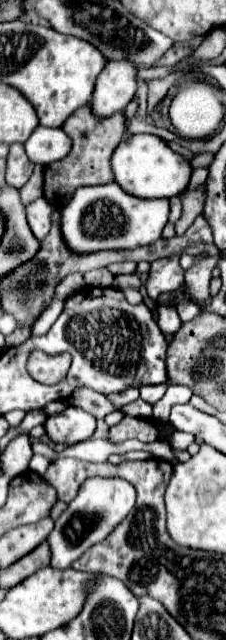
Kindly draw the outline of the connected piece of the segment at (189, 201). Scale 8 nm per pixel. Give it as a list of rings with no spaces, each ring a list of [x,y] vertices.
[[[200,185],[192,191],[186,191],[180,195],[182,201],[182,217],[176,221],[176,235],[184,235],[186,229],[192,225],[192,221],[202,213],[204,201],[206,201],[206,185]]]

